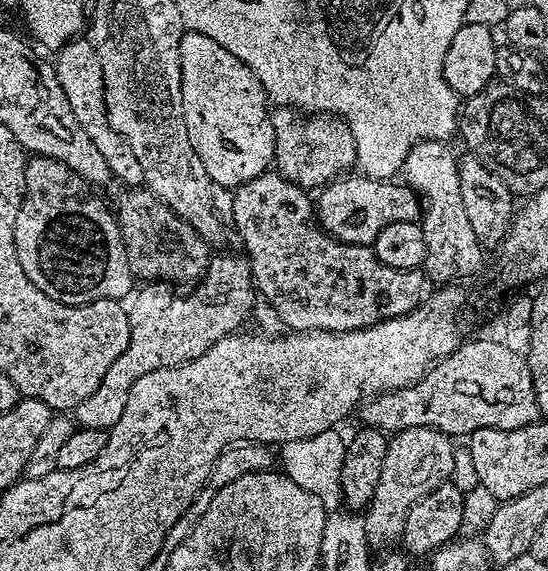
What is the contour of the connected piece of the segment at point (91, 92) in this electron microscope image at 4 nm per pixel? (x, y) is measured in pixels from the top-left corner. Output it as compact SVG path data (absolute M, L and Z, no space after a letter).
M75 37L56 53L53 60L54 72L64 89L64 97L68 97L68 105L72 105L72 113L76 113L76 121L80 121L80 129L88 133L92 145L100 149L104 161L108 161L108 169L115 180L126 183L127 188L138 189L143 186L140 161L136 161L136 153L132 153L132 145L125 143L112 129L106 112L104 101L104 73L100 69L100 57L96 57L94 44L86 37Z

